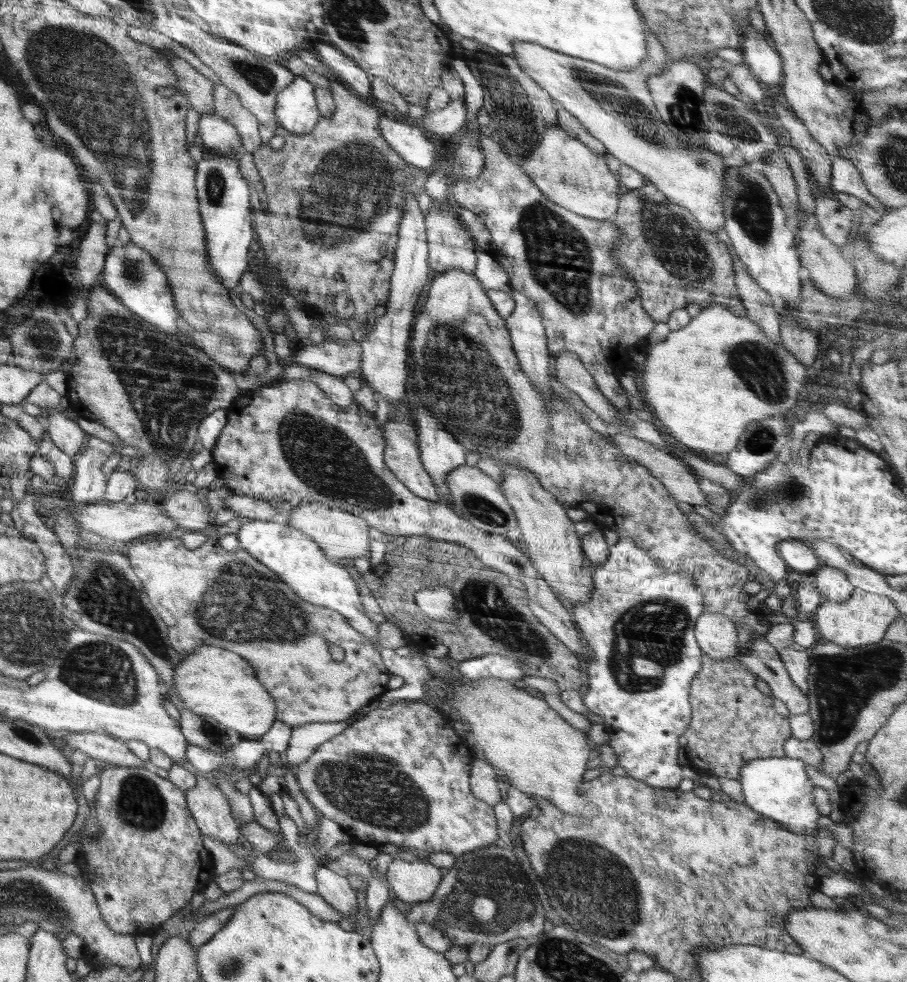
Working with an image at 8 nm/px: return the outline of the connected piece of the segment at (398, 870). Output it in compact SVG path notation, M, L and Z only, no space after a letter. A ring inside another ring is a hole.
M396 857L387 868L387 881L398 903L414 904L431 899L443 875L441 869L423 859L409 862Z

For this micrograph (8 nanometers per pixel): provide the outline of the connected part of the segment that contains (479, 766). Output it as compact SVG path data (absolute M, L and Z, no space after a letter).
M481 756L473 759L471 768L469 782L472 794L490 806L502 801L497 785L501 777L499 771Z

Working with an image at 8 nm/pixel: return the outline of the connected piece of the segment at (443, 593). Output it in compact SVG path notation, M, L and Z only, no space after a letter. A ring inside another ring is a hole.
M444 587L426 589L416 592L414 599L419 610L433 620L452 624L456 622L458 616L452 590Z

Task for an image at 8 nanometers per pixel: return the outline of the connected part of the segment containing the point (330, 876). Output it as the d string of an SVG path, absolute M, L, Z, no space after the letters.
M326 865L316 869L317 894L326 899L343 916L352 921L358 910L356 892L350 887L348 879L330 870Z

